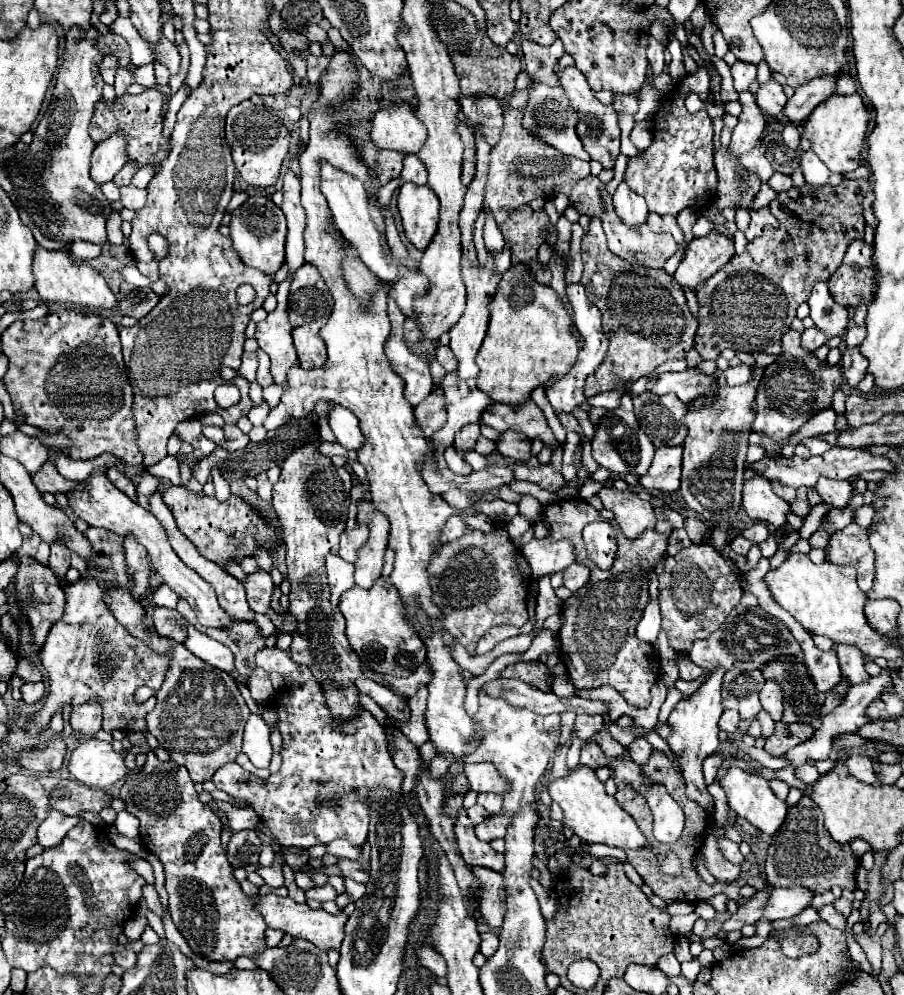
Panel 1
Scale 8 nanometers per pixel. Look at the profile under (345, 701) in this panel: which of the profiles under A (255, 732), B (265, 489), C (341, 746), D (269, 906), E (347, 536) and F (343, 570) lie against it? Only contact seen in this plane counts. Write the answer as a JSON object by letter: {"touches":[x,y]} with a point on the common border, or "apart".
{"A":"apart","B":{"touches":[271,493]},"C":{"touches":[322,688]},"D":"apart","E":{"touches":[338,540]},"F":{"touches":[327,580]}}

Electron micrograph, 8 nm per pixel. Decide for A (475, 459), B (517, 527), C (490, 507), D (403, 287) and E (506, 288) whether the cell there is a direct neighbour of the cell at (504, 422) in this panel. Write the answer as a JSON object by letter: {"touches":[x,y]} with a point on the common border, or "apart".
{"A":"apart","B":"apart","C":"apart","D":"apart","E":{"touches":[511,405]}}

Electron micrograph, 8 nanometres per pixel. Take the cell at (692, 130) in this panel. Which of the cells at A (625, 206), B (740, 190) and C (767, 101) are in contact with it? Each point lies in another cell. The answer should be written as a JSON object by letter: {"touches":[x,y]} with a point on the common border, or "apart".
{"A":{"touches":[638,194]},"B":{"touches":[716,176]},"C":"apart"}

